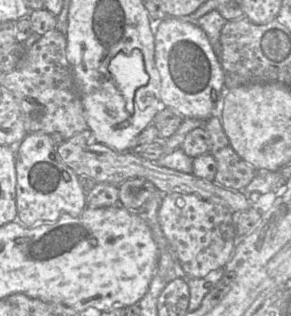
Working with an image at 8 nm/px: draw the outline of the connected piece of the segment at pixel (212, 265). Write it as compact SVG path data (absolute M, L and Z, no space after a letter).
M196 194L163 195L158 210L159 223L189 277L205 277L230 261L239 240L235 228L237 214L227 205L207 201Z

